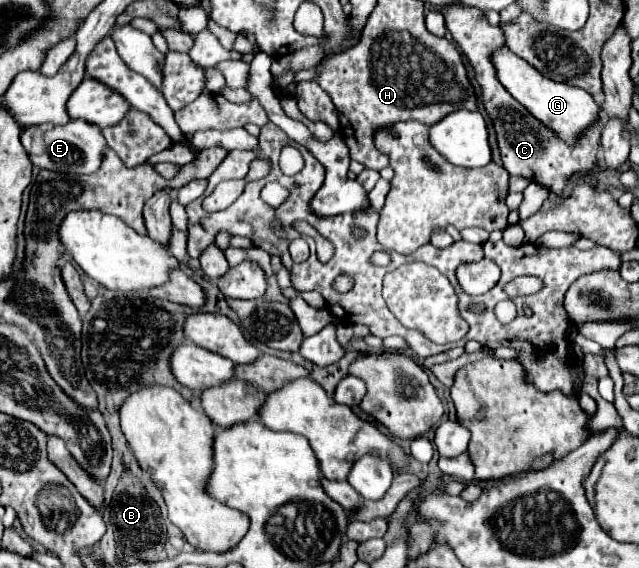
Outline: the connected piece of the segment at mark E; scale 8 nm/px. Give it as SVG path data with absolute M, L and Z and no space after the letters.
M72 120L62 126L52 126L52 124L28 126L22 130L20 140L36 168L58 170L58 172L76 172L76 174L92 174L94 170L98 170L102 162L102 150L106 148L106 140L102 138L100 128L84 120Z

